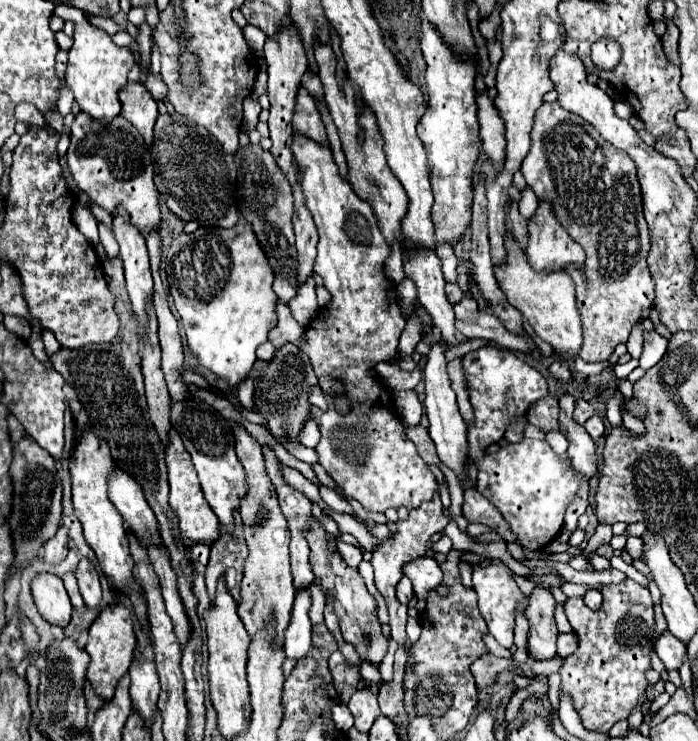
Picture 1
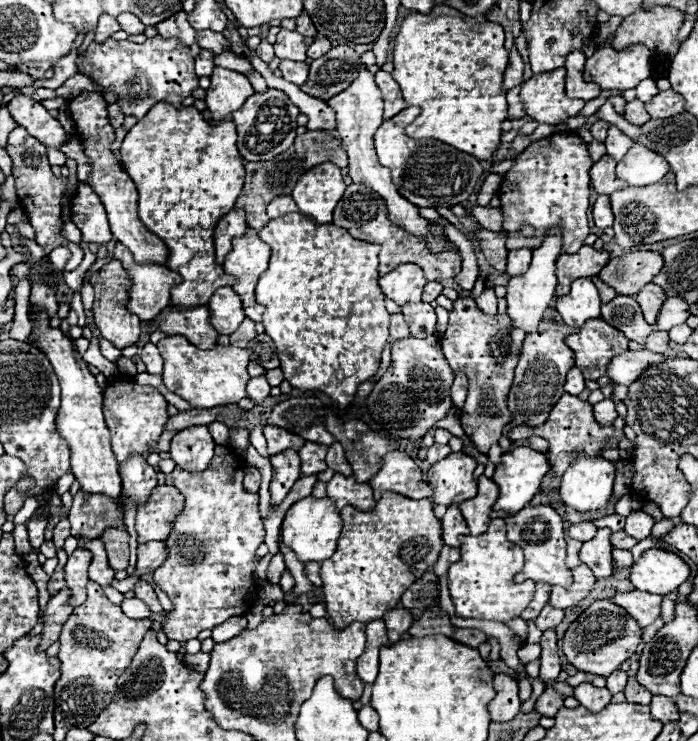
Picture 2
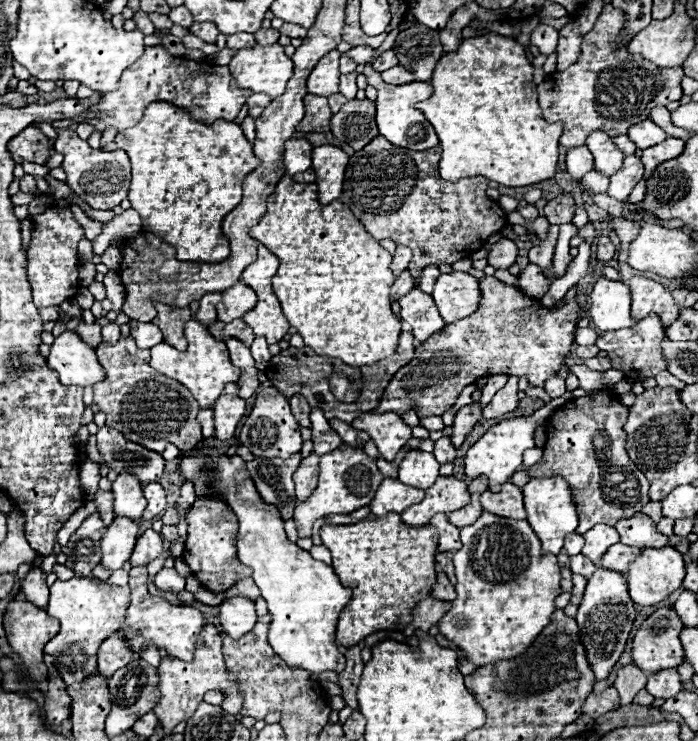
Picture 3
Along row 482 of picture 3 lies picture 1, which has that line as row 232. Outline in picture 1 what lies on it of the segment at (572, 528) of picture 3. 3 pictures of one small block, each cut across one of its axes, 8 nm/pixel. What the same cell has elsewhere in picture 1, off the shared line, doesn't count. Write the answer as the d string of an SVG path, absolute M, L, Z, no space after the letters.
M538 200L538 208L534 212L534 216L528 220L528 248L526 248L528 260L536 270L564 270L568 264L576 264L578 268L582 268L586 255L580 246L572 240L572 236L562 228L562 224L558 222L558 218L552 212L552 206L548 200Z

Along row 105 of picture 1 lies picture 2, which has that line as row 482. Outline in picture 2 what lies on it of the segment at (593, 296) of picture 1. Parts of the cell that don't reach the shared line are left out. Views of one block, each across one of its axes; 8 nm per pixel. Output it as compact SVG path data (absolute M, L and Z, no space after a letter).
M564 394L558 404L552 408L548 420L534 428L527 430L527 426L517 426L509 431L508 437L511 441L527 439L530 436L542 436L544 440L548 440L550 444L550 454L548 454L548 462L550 462L550 472L546 474L546 478L542 478L542 488L560 488L560 480L562 480L562 472L570 466L572 458L582 454L582 456L600 456L602 448L606 444L608 438L612 440L620 440L624 436L622 430L614 430L612 426L600 426L594 416L592 416L592 406L580 398L574 398L570 394Z

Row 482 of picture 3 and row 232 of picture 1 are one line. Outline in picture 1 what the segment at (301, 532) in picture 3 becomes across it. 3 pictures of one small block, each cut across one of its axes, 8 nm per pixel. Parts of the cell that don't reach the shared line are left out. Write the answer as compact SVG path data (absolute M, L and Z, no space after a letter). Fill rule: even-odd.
M294 134L292 156L302 174L302 192L306 200L306 208L310 210L314 224L320 234L318 256L314 264L314 272L318 272L324 280L324 288L330 292L328 306L320 308L316 318L306 326L304 344L300 350L310 358L312 368L318 376L318 384L326 394L328 410L320 410L316 406L310 408L310 418L320 426L320 442L314 448L318 454L320 466L328 472L328 476L338 484L342 498L358 500L368 512L386 512L388 508L398 510L406 506L408 510L418 508L422 502L432 500L438 490L438 482L434 474L426 468L426 462L418 456L416 446L406 438L404 424L392 404L392 390L384 388L384 382L378 378L374 370L378 362L388 362L398 354L398 338L406 326L406 320L400 314L396 286L384 276L384 260L390 256L390 246L382 240L382 232L378 232L378 222L374 220L374 212L370 204L360 200L348 180L344 180L338 172L330 146L308 140L304 134ZM336 396L346 396L350 402L350 412L340 414L334 406Z

